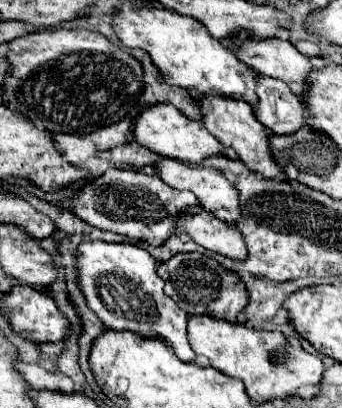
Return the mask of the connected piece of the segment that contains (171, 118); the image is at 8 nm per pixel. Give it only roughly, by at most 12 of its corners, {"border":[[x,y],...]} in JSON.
{"border":[[152,105],[134,139],[158,155],[194,165],[222,143],[174,105]]}

